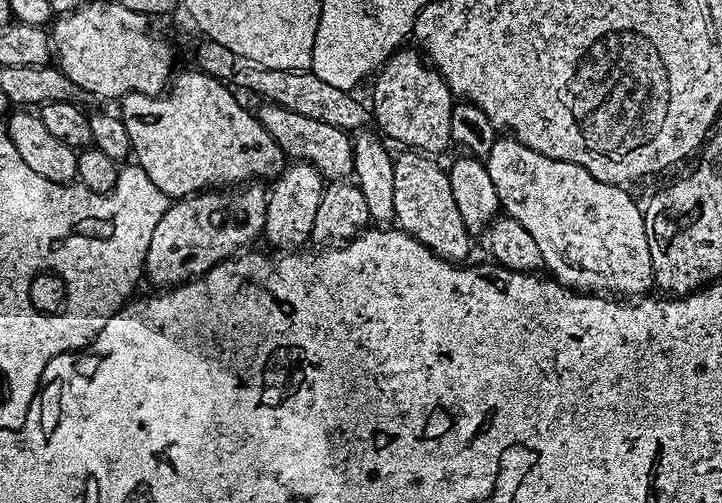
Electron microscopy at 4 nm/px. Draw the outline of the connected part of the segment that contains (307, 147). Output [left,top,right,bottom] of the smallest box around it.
[258,102,353,178]

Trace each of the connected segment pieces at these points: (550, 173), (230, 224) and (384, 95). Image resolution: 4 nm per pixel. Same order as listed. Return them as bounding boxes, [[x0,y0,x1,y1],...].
[[486,138,653,298],[144,182,268,290],[370,51,454,154]]

